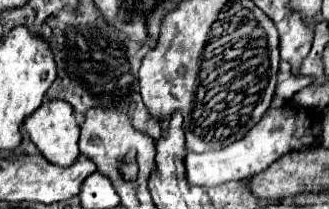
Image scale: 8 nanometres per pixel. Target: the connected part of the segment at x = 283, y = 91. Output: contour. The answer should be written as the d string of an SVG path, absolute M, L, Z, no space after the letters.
M288 76L284 82L280 82L278 86L276 86L276 96L280 98L280 100L288 100L288 98L292 98L298 90L302 90L302 88L306 88L306 86L310 86L312 84L312 78L310 76Z

